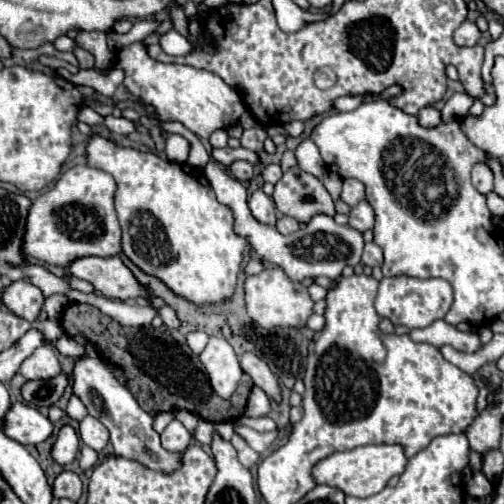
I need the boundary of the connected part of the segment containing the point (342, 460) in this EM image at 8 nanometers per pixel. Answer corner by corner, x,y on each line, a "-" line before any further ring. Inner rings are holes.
370,444
370,446
360,446
348,452
334,452
332,456
320,460
316,468
312,470
312,476
316,484
328,484
332,488
340,488
340,492
348,496
374,496
380,492
388,480
396,474
402,474
406,468
408,458
404,456
400,446
388,446
388,444

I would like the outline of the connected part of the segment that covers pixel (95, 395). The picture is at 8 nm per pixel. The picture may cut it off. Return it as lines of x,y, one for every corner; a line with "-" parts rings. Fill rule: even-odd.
80,356
74,360
72,370
72,394
82,400
88,414
98,418
110,432
110,442
114,446
116,456
132,458
142,462
152,470
170,472
180,466
180,454
170,454
160,446
160,436
152,430
152,416
146,414
138,402
132,398
130,390
118,382
112,372
98,360
90,356

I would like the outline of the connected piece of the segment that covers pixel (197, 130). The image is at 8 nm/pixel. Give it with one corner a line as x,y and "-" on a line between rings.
140,42
118,50
116,66
126,72
124,86
130,94
134,94
142,104
152,104
162,120
178,120
202,140
206,140
214,130
228,128
238,122
246,110
242,96
220,76
190,66
156,62
146,54
146,48

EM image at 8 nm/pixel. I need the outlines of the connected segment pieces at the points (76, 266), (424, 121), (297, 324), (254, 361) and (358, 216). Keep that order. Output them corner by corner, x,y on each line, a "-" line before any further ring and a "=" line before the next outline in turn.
86,256
78,258
68,268
70,274
90,282
98,294
112,298
112,300
136,300
136,298
150,298
150,290
136,280
132,270
124,266
118,256
112,258
98,258
=
426,106
418,112
418,118
420,118
420,124
426,126
426,128
432,128
432,126
438,126
442,122
442,114
440,110
436,110
434,106
=
264,268
260,274
248,276
244,282
244,300
250,318
264,326
290,326
290,328
302,328
306,324
306,318
312,314
312,298
308,296
308,290
300,282
292,282
280,268
=
246,352
240,356
240,364
242,364
242,370
246,374
250,374
250,378
254,380
254,384
258,388
262,388
270,400
274,402
280,402
282,400
282,390
280,390
280,384
276,380
276,376
272,374
272,370
268,368
268,364
264,360
260,360
258,356
=
362,200
360,204
356,204
350,210
348,216
350,216
350,222
348,224
354,230
358,230
358,232
366,232
366,230
374,228
374,210
372,210
372,206
366,200

